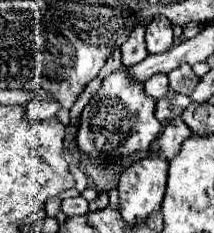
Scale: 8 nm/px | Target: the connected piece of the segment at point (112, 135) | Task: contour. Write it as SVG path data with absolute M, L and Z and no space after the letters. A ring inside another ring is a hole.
M123 67L103 81L101 91L83 109L75 143L79 151L95 161L119 161L135 153L147 153L159 133L161 123L155 119L155 101L143 95L143 85L129 81L127 69Z

